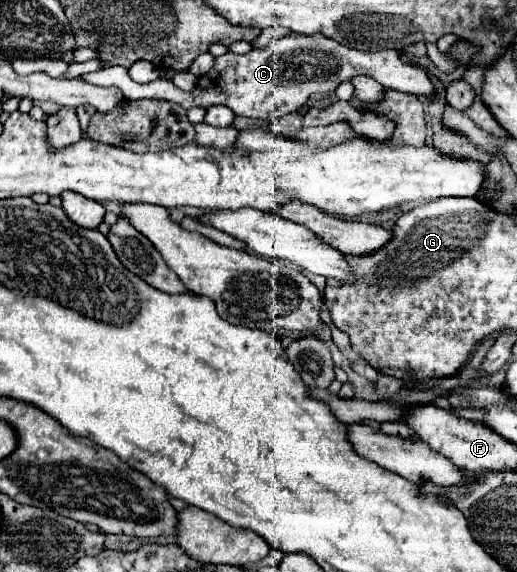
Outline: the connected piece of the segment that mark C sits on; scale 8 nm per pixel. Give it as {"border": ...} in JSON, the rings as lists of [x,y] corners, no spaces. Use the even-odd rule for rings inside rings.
{"border":[[[289,34],[285,38],[273,40],[267,48],[253,48],[249,54],[243,54],[243,56],[227,52],[215,58],[213,68],[199,78],[195,90],[191,92],[183,92],[175,88],[175,84],[167,78],[157,78],[149,84],[137,84],[129,78],[123,66],[103,68],[103,70],[85,74],[81,78],[97,86],[117,86],[127,100],[159,98],[159,100],[175,102],[183,106],[185,110],[195,106],[209,108],[209,106],[223,104],[231,108],[235,116],[273,120],[273,118],[281,118],[285,114],[297,112],[305,104],[305,100],[309,100],[313,94],[325,96],[333,92],[341,82],[347,82],[359,74],[375,78],[379,84],[383,84],[389,90],[425,96],[427,100],[437,98],[437,92],[433,90],[433,84],[429,76],[425,74],[425,70],[415,64],[401,62],[399,52],[395,50],[361,52],[361,50],[347,48],[323,34],[313,34],[313,36]]]}

